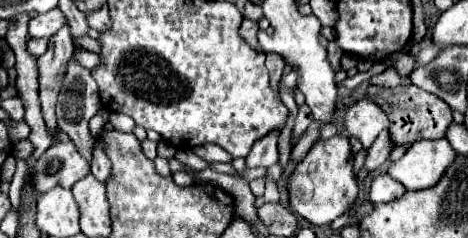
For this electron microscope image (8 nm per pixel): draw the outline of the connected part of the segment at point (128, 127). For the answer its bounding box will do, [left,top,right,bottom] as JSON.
[108,113,136,133]

